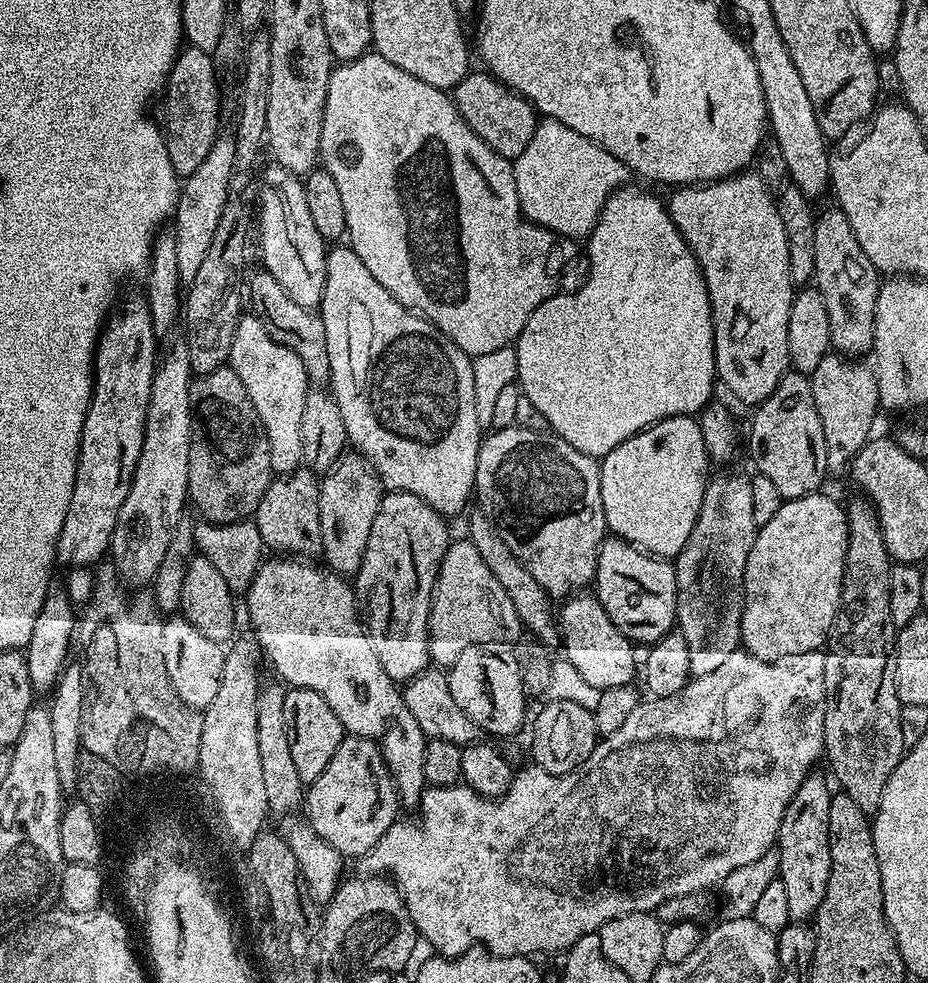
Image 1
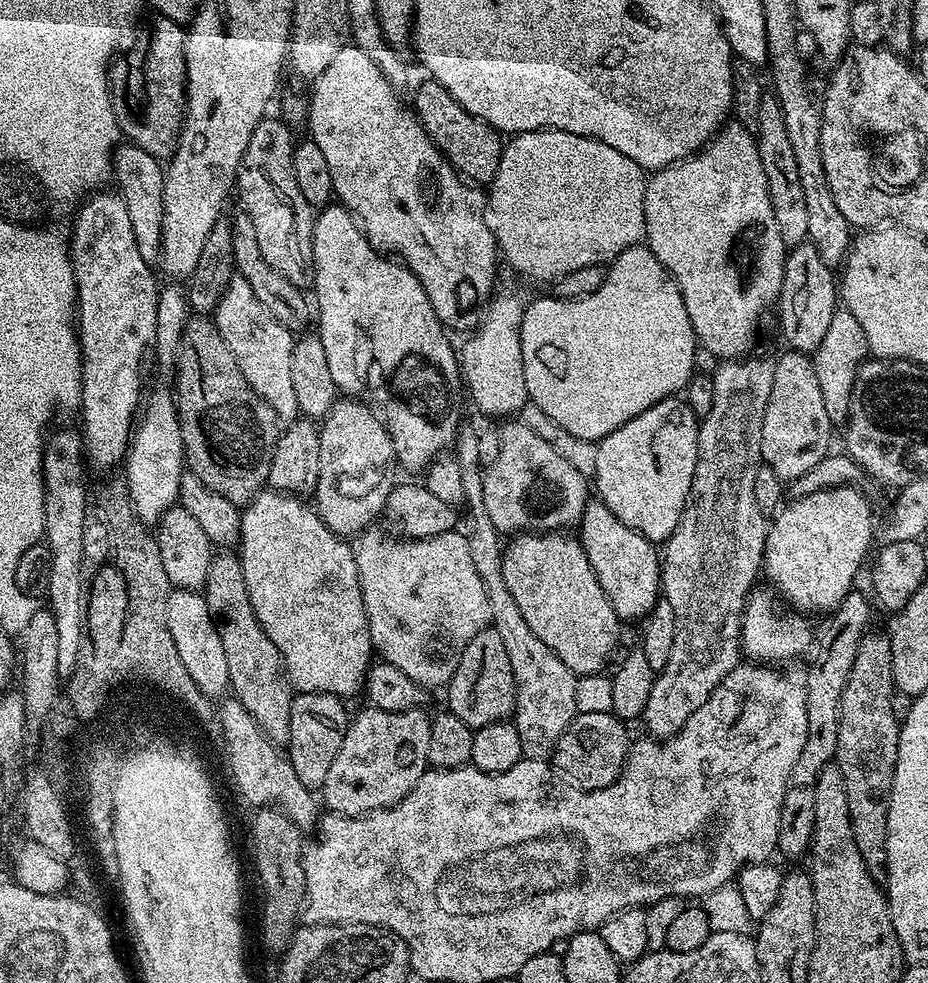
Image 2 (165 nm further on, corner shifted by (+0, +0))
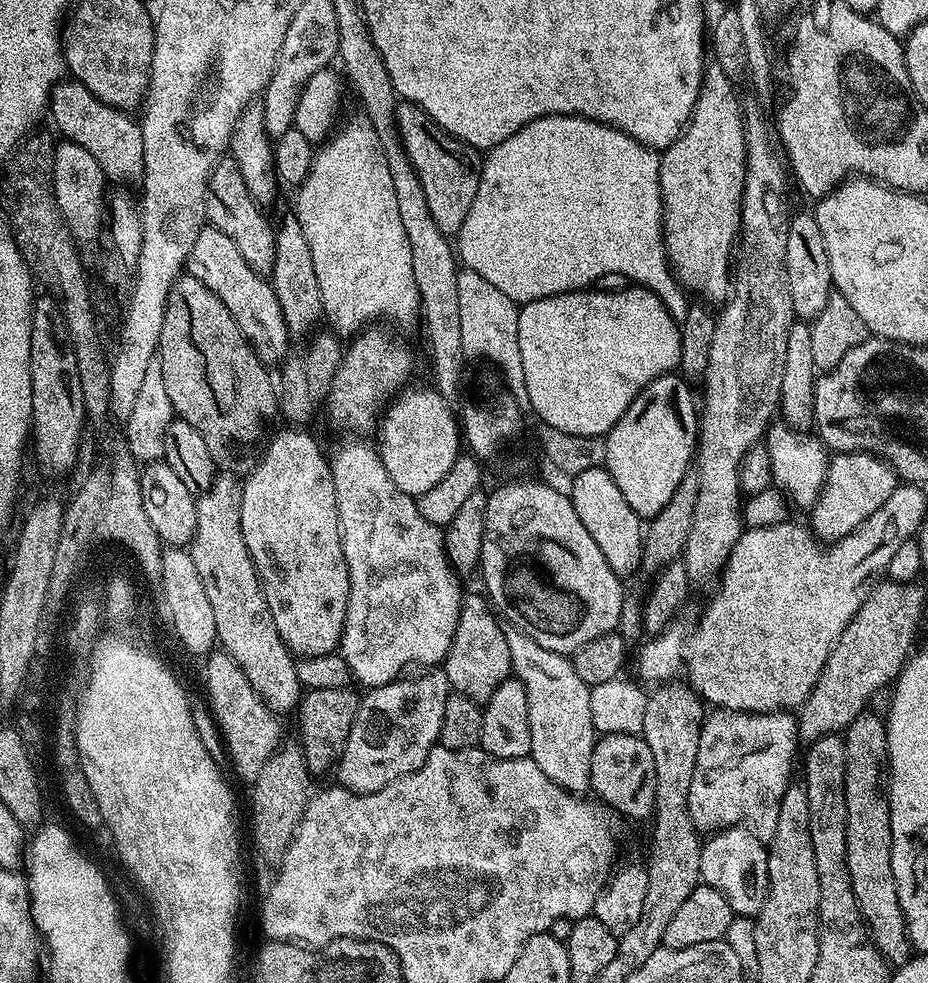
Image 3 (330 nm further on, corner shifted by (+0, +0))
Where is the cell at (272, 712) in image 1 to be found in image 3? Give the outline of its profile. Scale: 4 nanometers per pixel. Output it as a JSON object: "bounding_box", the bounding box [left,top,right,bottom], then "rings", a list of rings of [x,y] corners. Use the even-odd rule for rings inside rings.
{"bounding_box":[190,475,302,718],"rings":[[[217,475],[210,490],[202,493],[196,501],[198,526],[190,551],[198,575],[202,577],[202,587],[210,597],[210,606],[214,606],[214,626],[219,647],[230,658],[234,658],[238,666],[242,666],[242,674],[250,678],[250,686],[254,686],[264,705],[276,713],[277,717],[284,718],[287,712],[297,711],[302,699],[302,685],[296,669],[297,659],[278,634],[278,626],[274,626],[274,614],[270,614],[270,606],[260,585],[260,575],[256,573],[256,567],[250,558],[250,550],[246,550],[246,538],[242,538],[243,493],[243,483],[235,475]]]}

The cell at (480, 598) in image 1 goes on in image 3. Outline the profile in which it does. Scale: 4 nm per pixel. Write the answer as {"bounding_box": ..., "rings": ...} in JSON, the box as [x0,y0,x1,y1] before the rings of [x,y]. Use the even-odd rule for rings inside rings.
{"bounding_box":[330,438,462,689],"rings":[[[344,438],[340,445],[333,452],[330,452],[330,463],[332,465],[332,481],[334,482],[334,498],[338,506],[338,522],[340,523],[340,537],[342,538],[342,550],[346,558],[348,567],[348,577],[350,578],[350,594],[346,602],[346,618],[344,619],[344,629],[338,649],[339,656],[345,660],[346,666],[351,672],[351,679],[357,684],[364,684],[365,689],[377,688],[383,684],[389,684],[391,680],[397,679],[401,675],[403,668],[408,668],[411,664],[424,664],[420,666],[440,666],[444,659],[448,657],[450,646],[454,642],[454,634],[458,630],[458,614],[460,613],[460,602],[462,591],[460,592],[461,577],[452,568],[452,563],[448,561],[448,555],[444,549],[444,533],[441,525],[434,522],[426,522],[418,510],[415,499],[407,496],[394,482],[390,482],[390,474],[386,474],[386,466],[382,466],[382,458],[375,447],[367,444],[364,438]]]}

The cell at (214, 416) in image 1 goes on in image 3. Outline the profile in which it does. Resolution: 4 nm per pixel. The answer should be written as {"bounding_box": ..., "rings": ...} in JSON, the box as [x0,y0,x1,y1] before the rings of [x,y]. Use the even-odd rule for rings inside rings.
{"bounding_box":[158,274,278,474],"rings":[[[184,274],[174,282],[166,302],[166,318],[162,318],[158,357],[163,385],[166,386],[175,415],[190,422],[190,426],[194,426],[194,430],[206,438],[206,450],[210,450],[217,469],[224,474],[251,472],[265,447],[269,435],[268,423],[278,416],[278,388],[274,376],[272,380],[268,373],[271,371],[261,362],[258,354],[254,354],[242,330],[238,330],[238,322],[234,322],[230,310],[226,310],[226,302],[222,302],[222,298],[218,298],[210,286],[202,286],[198,278]]]}

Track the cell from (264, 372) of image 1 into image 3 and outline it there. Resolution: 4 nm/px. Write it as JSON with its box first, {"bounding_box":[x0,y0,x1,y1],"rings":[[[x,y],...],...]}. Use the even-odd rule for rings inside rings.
{"bounding_box":[186,226,290,366],"rings":[[[206,226],[198,234],[198,242],[190,254],[186,265],[187,275],[198,278],[202,286],[210,286],[222,302],[226,302],[226,310],[238,322],[238,330],[250,342],[254,354],[265,366],[279,365],[290,352],[290,337],[286,330],[286,318],[282,318],[282,306],[278,306],[278,298],[274,294],[271,283],[259,276],[242,258],[238,246],[234,246],[234,238],[226,238],[222,230]]]}

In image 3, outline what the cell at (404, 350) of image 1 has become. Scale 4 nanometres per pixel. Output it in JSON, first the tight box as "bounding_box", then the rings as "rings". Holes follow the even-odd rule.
{"bounding_box":[294,114,420,338],"rings":[[[364,114],[352,116],[348,121],[341,123],[315,149],[310,166],[310,174],[295,189],[296,208],[294,214],[298,218],[298,226],[302,226],[302,234],[306,234],[306,242],[310,245],[310,258],[314,258],[314,274],[318,274],[318,290],[322,294],[322,306],[324,307],[322,316],[327,327],[333,333],[341,337],[348,338],[361,331],[365,326],[373,322],[396,322],[392,320],[405,320],[406,323],[417,323],[420,316],[420,295],[418,286],[414,282],[414,262],[410,262],[410,242],[406,238],[406,230],[402,227],[402,217],[398,214],[398,194],[394,194],[394,178],[390,178],[390,166],[386,162],[386,154],[380,145],[378,134],[374,126]]]}

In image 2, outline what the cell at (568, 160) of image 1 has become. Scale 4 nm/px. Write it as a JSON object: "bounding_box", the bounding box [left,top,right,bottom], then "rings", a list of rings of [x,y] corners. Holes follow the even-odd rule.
{"bounding_box":[486,128,646,282],"rings":[[[540,128],[536,132],[515,133],[505,143],[504,153],[498,162],[498,170],[494,174],[491,185],[486,192],[488,202],[486,215],[503,263],[505,260],[514,271],[521,272],[524,276],[533,276],[536,280],[555,282],[561,276],[570,274],[574,270],[582,270],[582,266],[594,266],[595,264],[609,265],[624,248],[641,243],[644,240],[645,198],[646,172],[645,169],[638,166],[638,162],[626,158],[626,154],[618,154],[618,150],[614,150],[614,146],[606,146],[601,140],[596,140],[592,136],[570,134],[557,128]]]}

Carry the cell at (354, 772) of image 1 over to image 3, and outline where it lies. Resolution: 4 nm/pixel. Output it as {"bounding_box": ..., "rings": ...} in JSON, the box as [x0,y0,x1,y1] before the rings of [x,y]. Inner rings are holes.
{"bounding_box":[334,670,450,794],"rings":[[[424,670],[421,676],[412,676],[409,680],[405,678],[397,678],[391,680],[389,684],[383,684],[377,688],[367,689],[360,696],[360,705],[358,706],[358,714],[354,714],[354,726],[350,726],[350,738],[346,738],[346,746],[340,755],[340,763],[334,769],[334,776],[337,776],[339,787],[349,788],[351,792],[358,794],[370,794],[374,790],[382,790],[382,786],[390,786],[390,782],[394,782],[398,778],[402,778],[406,774],[410,774],[414,770],[418,770],[422,766],[422,762],[426,762],[426,758],[430,754],[432,748],[437,747],[440,731],[442,730],[442,714],[446,710],[446,698],[450,691],[448,683],[448,675],[442,670]]]}

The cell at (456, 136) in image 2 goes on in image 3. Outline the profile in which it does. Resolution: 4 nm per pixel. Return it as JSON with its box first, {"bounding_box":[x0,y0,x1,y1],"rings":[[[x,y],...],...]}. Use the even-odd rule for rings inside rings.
{"bounding_box":[396,103,481,237],"rings":[[[397,103],[396,128],[410,166],[418,174],[418,182],[422,182],[422,194],[426,194],[426,206],[430,206],[435,225],[444,236],[456,237],[462,230],[462,222],[466,222],[466,214],[470,214],[474,194],[478,194],[481,153],[444,132],[416,104]]]}

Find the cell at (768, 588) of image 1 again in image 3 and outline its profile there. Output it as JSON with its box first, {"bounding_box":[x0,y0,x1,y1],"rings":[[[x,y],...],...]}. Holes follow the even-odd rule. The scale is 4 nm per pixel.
{"bounding_box":[810,452,898,541],"rings":[[[838,452],[829,459],[828,474],[824,479],[816,505],[810,510],[812,524],[810,528],[821,541],[841,540],[846,534],[856,531],[898,486],[898,477],[894,469],[871,452]]]}

